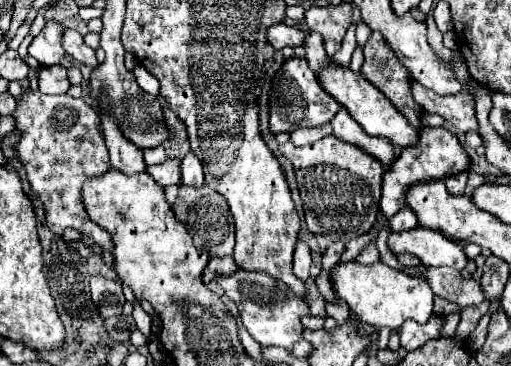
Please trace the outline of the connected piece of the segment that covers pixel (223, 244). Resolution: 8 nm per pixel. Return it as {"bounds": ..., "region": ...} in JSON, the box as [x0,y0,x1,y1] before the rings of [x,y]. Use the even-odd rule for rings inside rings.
{"bounds":[173,185,235,257],"region":[[[181,185],[179,195],[173,203],[173,211],[175,217],[185,225],[185,229],[189,231],[189,235],[193,237],[195,247],[203,247],[209,251],[211,257],[225,257],[225,255],[233,255],[233,245],[235,245],[235,227],[231,221],[231,211],[227,201],[215,193],[213,189],[209,189],[207,185],[203,187],[187,187]]]}

